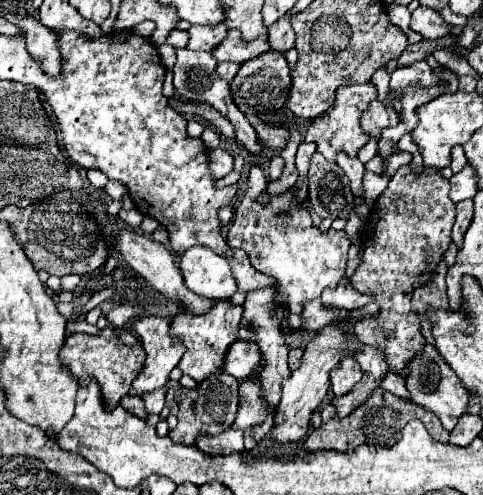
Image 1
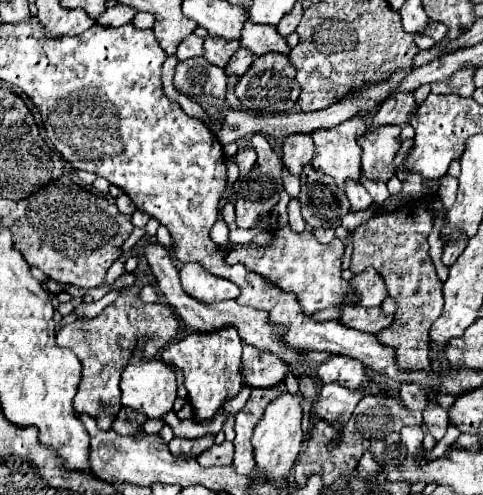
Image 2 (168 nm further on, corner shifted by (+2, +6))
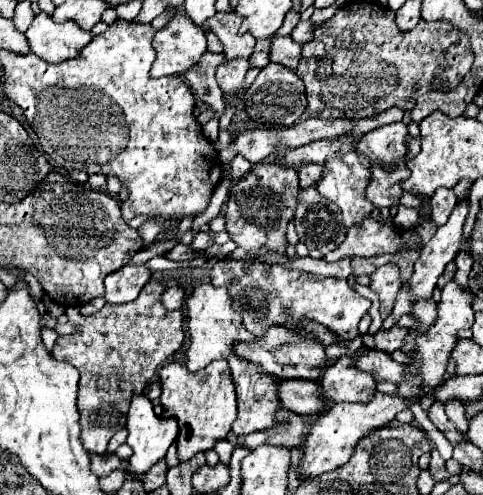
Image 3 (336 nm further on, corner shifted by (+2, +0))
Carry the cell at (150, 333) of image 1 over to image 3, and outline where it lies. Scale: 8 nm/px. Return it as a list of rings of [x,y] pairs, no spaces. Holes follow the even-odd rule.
[[[132,393],[130,401],[130,411],[126,419],[126,429],[128,429],[128,445],[134,449],[134,455],[130,457],[130,469],[132,473],[146,473],[158,459],[162,459],[172,445],[172,441],[178,435],[178,423],[176,419],[162,419],[160,415],[154,413],[154,405],[148,399],[146,393]]]

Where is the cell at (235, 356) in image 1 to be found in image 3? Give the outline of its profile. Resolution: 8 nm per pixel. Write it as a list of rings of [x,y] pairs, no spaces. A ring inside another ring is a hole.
[[[278,379],[278,397],[282,407],[298,415],[312,415],[324,411],[324,395],[314,381]]]

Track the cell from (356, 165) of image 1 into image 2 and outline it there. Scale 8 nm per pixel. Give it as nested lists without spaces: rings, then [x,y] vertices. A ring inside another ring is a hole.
[[[348,181],[346,189],[348,189],[346,195],[348,195],[348,201],[350,201],[350,211],[364,211],[372,205],[372,197],[362,185],[356,185],[354,181]]]

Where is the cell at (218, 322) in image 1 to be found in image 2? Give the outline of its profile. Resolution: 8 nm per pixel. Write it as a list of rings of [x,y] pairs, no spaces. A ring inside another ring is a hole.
[[[226,327],[226,329],[214,331],[214,333],[190,333],[182,341],[178,341],[176,345],[166,345],[160,359],[166,365],[180,369],[184,373],[184,387],[188,389],[188,401],[192,405],[196,421],[212,419],[218,413],[218,409],[224,407],[224,403],[228,399],[234,399],[244,385],[244,377],[240,373],[242,371],[242,341],[240,341],[238,331],[234,327]]]

